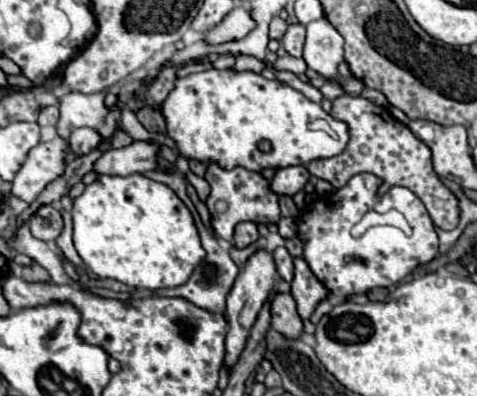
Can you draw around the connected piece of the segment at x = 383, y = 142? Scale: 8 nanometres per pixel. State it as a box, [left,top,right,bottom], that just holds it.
[307,94,461,230]

